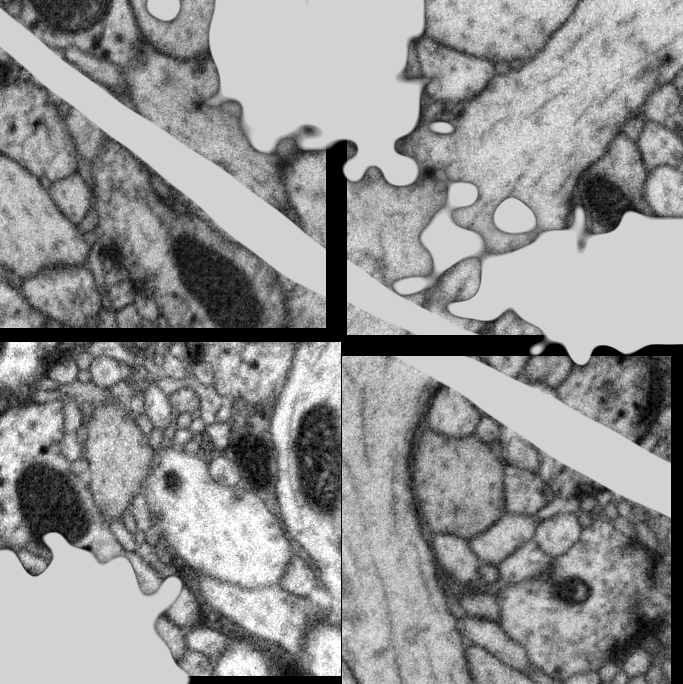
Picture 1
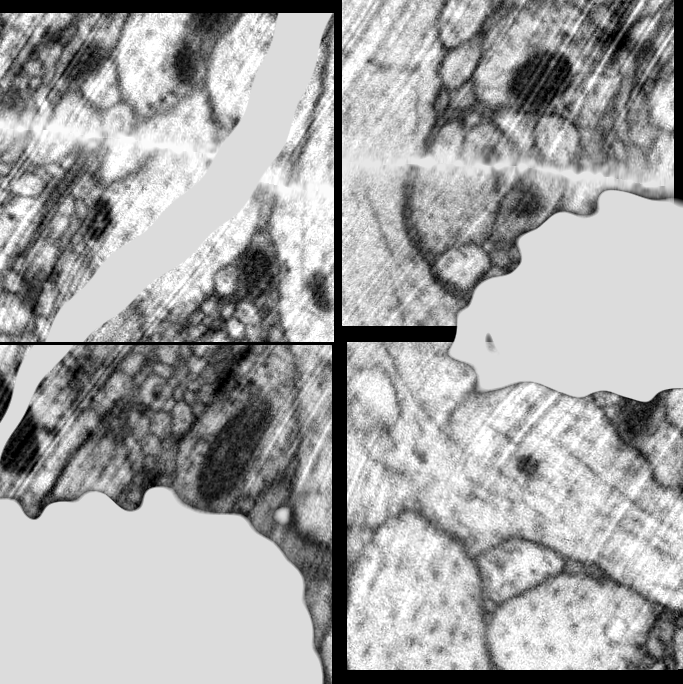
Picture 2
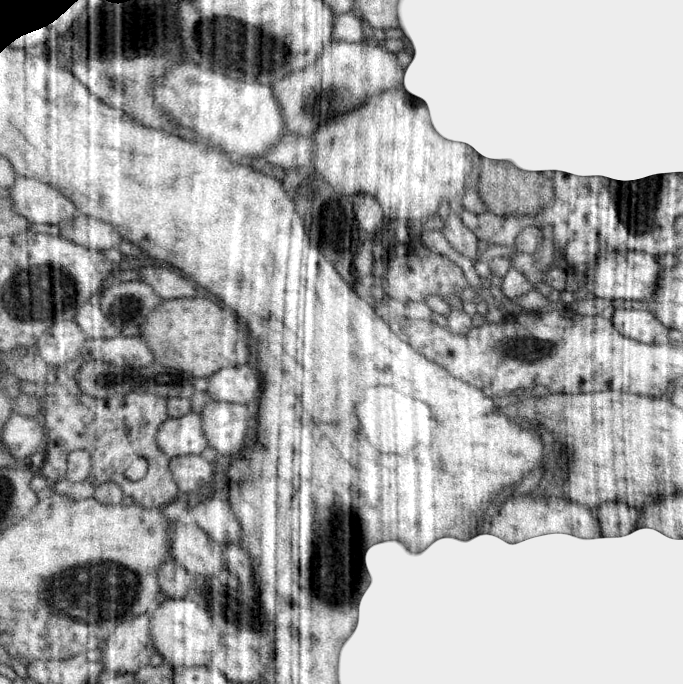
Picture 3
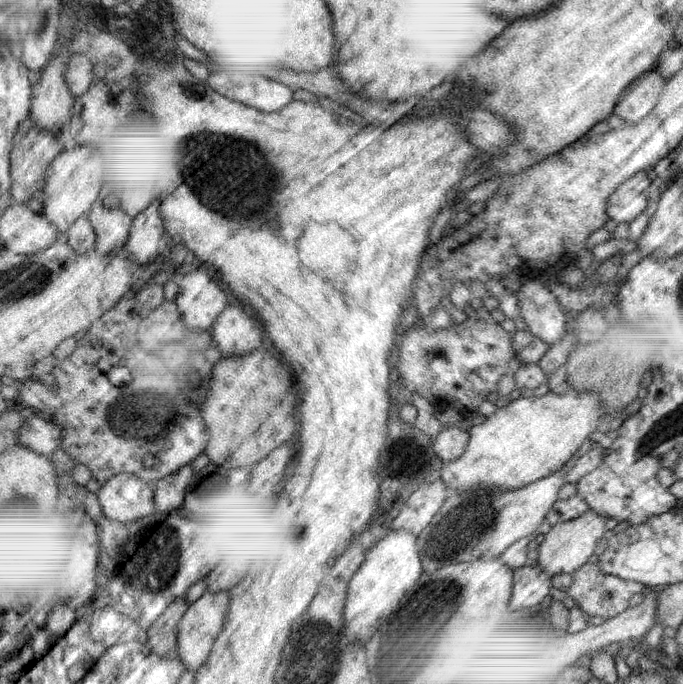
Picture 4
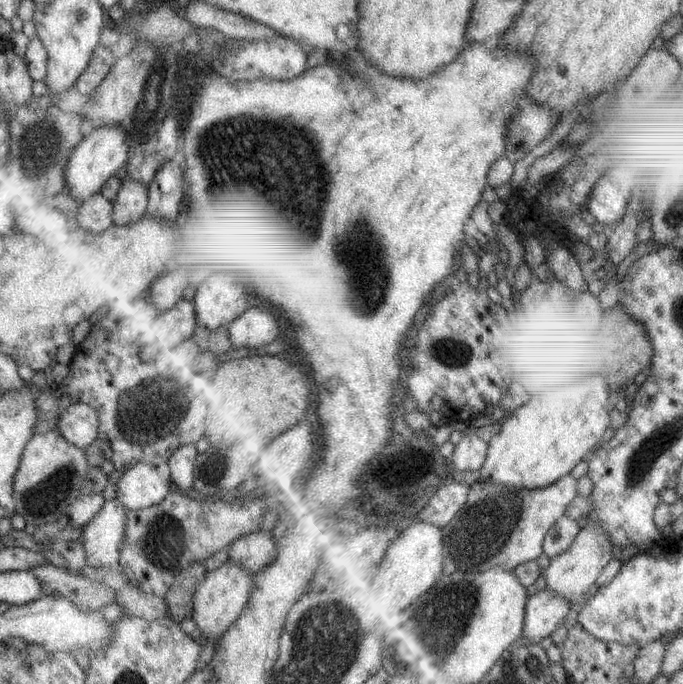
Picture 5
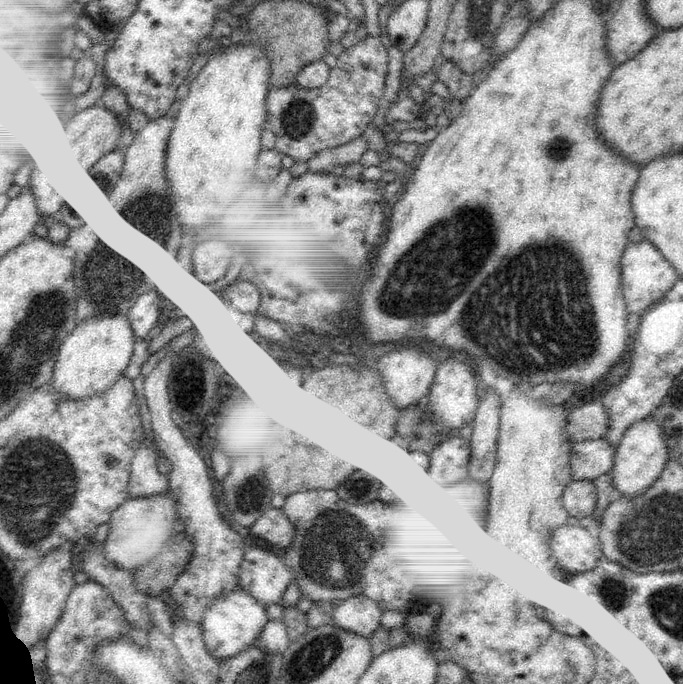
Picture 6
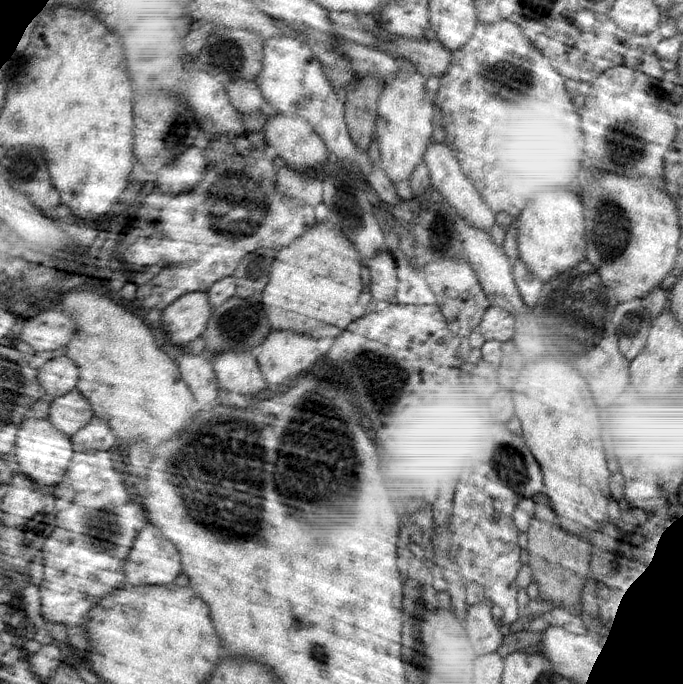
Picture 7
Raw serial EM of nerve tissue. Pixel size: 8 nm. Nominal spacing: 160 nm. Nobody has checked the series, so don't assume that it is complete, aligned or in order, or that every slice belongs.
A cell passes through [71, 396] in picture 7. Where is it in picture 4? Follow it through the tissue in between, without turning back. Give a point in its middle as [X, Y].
[112, 228]

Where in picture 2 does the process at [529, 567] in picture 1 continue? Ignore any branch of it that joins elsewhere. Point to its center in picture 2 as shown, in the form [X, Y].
[518, 125]

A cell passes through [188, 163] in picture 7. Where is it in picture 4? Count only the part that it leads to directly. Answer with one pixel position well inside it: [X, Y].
[42, 434]

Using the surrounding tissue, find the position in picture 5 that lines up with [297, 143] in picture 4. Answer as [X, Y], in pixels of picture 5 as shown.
[307, 131]

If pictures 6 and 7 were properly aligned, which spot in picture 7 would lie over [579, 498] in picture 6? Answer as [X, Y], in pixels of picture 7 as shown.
[58, 369]

